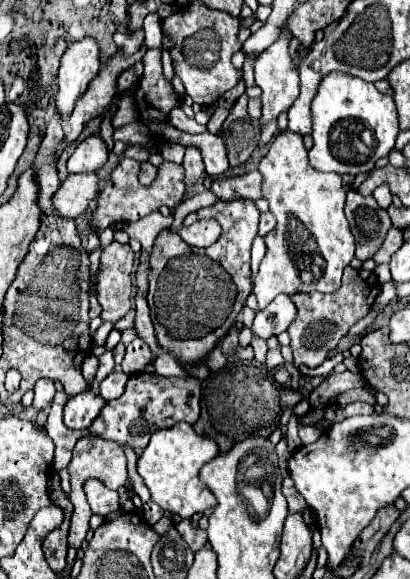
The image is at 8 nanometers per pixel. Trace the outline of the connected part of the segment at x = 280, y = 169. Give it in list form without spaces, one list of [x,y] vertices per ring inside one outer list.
[[[283,131],[273,139],[269,153],[259,163],[259,171],[263,175],[263,197],[269,201],[269,211],[277,219],[275,229],[265,237],[267,253],[253,279],[259,309],[265,309],[279,293],[337,291],[343,269],[355,257],[355,239],[343,215],[347,191],[341,175],[313,169],[307,159],[303,135],[293,131]]]

